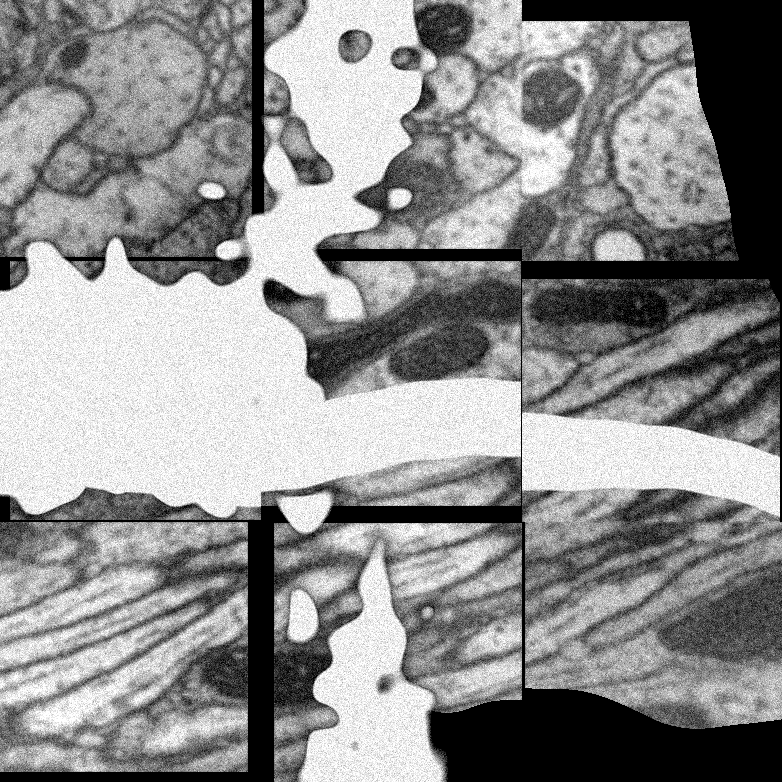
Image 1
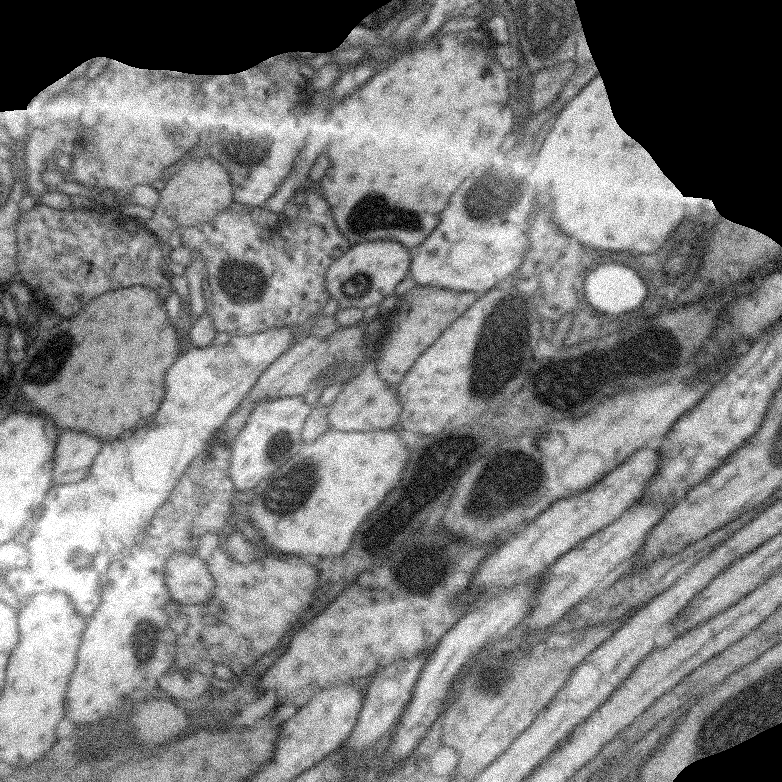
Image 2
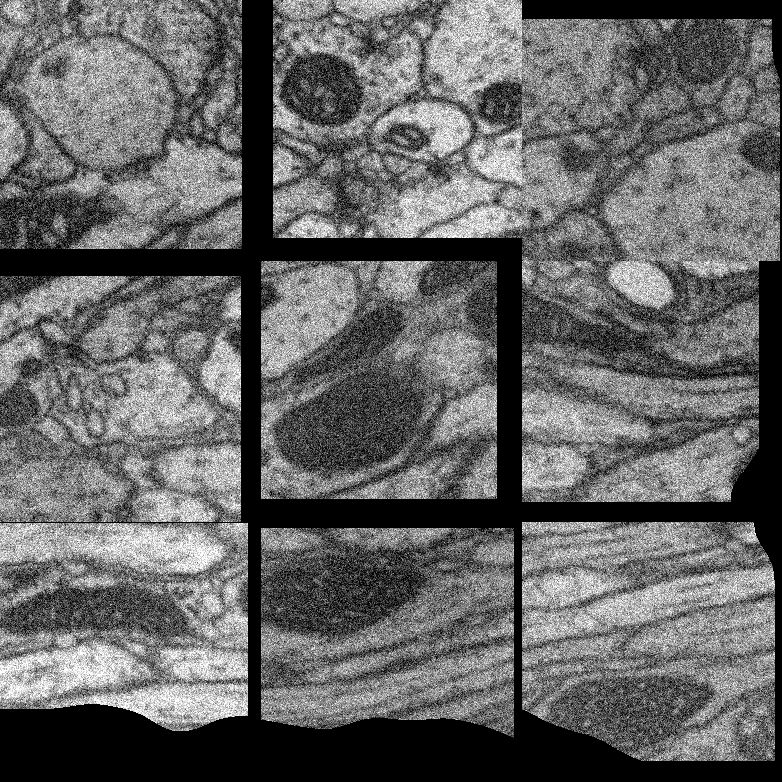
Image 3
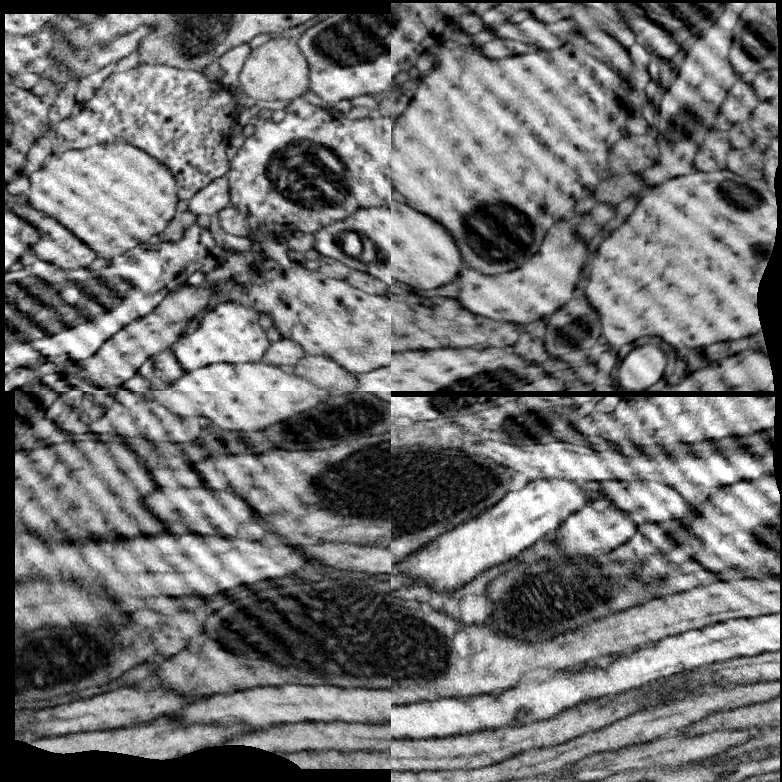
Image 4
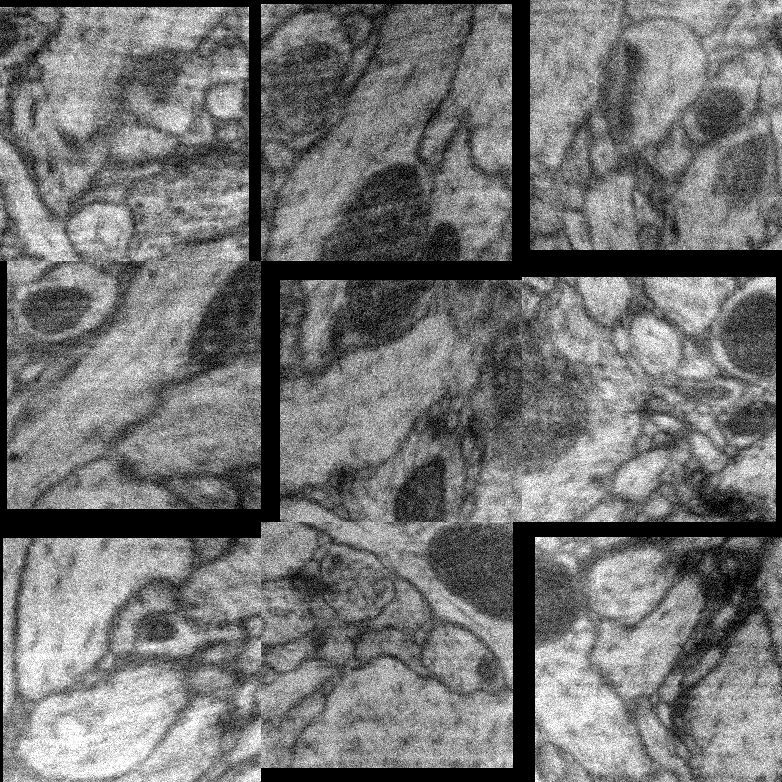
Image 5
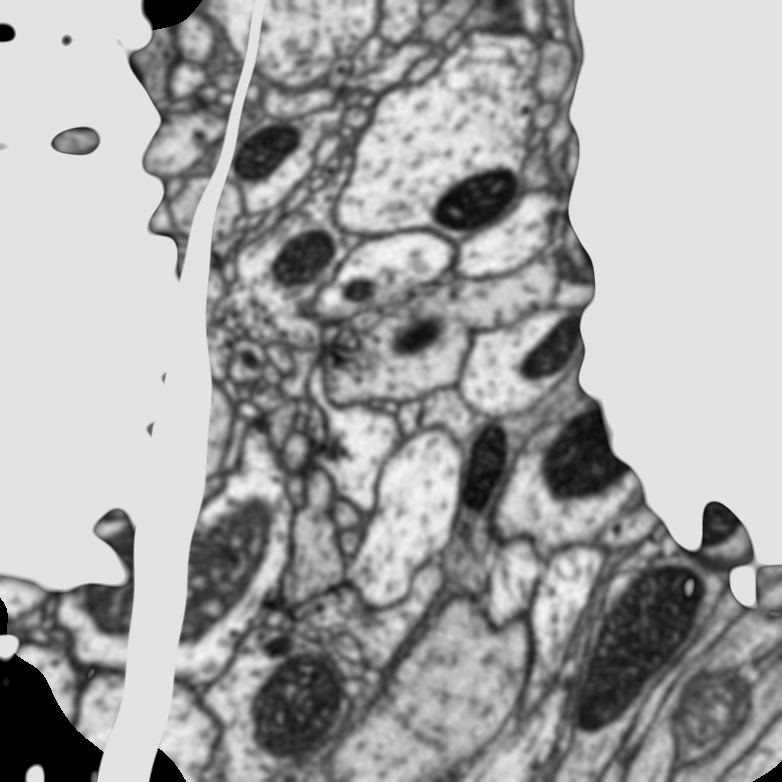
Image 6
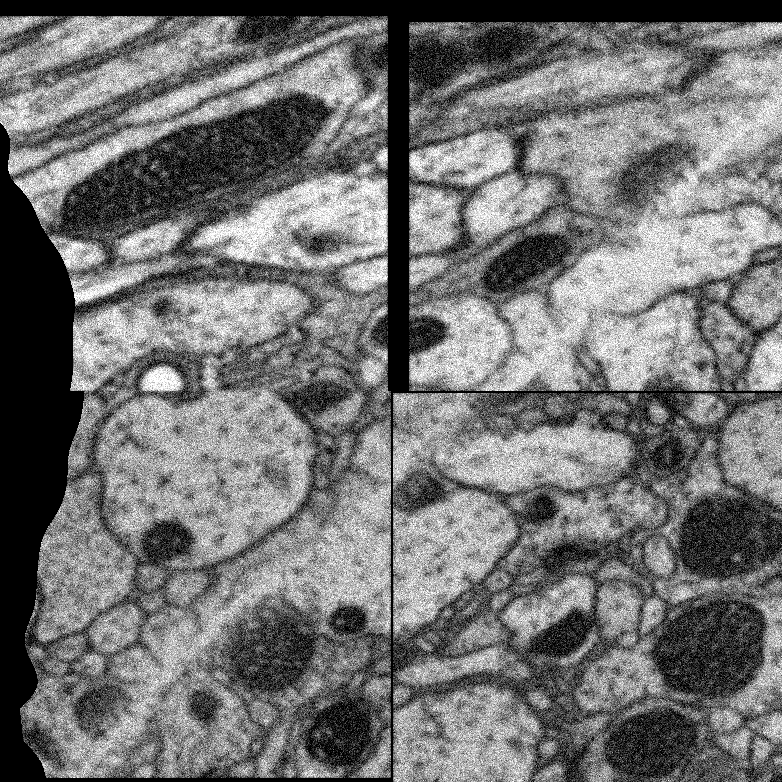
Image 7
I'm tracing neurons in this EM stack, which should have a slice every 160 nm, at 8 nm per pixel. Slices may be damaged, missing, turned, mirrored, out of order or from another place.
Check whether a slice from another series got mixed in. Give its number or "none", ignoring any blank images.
5

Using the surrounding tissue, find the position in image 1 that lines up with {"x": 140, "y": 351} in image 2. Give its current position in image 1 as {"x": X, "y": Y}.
{"x": 140, "y": 95}

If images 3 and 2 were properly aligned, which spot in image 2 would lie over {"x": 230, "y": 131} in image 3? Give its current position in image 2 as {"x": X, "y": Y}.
{"x": 204, "y": 343}

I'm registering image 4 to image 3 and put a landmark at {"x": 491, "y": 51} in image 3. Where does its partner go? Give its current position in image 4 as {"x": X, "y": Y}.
{"x": 486, "y": 152}

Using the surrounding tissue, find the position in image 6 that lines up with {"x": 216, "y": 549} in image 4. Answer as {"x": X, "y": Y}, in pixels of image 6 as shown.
{"x": 537, "y": 645}

